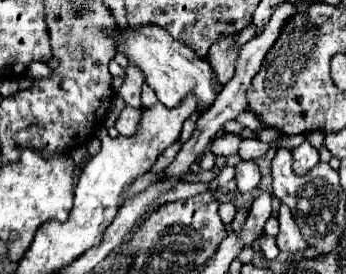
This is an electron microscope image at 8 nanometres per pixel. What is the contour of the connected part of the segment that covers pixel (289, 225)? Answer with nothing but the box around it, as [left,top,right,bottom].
[276,206,308,252]

